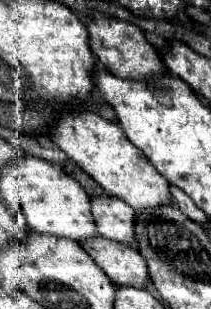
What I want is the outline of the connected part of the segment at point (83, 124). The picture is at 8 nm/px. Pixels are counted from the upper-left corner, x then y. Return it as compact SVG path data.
M65 112L55 128L49 130L51 140L73 160L77 162L107 194L121 198L123 202L131 204L137 212L157 208L159 204L173 204L169 192L169 180L165 180L155 166L147 160L139 148L135 148L125 132L109 122L103 120L95 112Z

